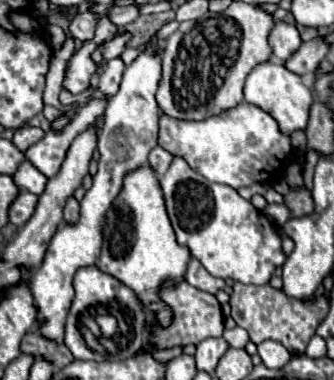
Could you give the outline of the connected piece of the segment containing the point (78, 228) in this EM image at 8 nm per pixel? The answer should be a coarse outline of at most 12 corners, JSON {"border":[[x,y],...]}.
{"border":[[158,44],[124,72],[98,172],[30,276],[38,332],[62,342],[74,274],[98,262],[122,178],[158,144]]}

